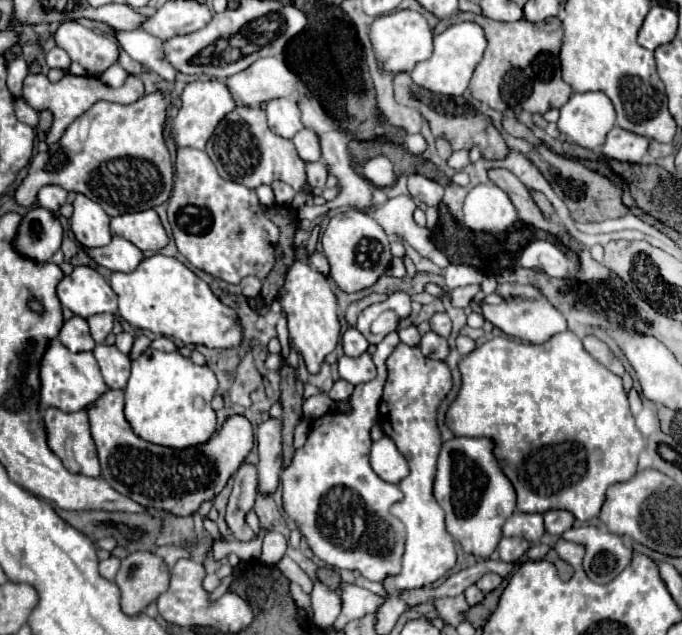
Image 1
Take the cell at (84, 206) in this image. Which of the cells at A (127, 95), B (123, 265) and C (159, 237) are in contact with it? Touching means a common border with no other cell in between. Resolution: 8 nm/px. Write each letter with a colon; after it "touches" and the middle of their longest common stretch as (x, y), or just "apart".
A: apart
B: touches (102, 246)
C: touches (109, 226)

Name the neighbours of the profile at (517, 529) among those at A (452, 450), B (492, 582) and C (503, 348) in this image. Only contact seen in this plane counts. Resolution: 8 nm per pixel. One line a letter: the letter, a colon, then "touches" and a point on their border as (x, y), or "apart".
A: touches (505, 521)
B: apart
C: touches (529, 512)

